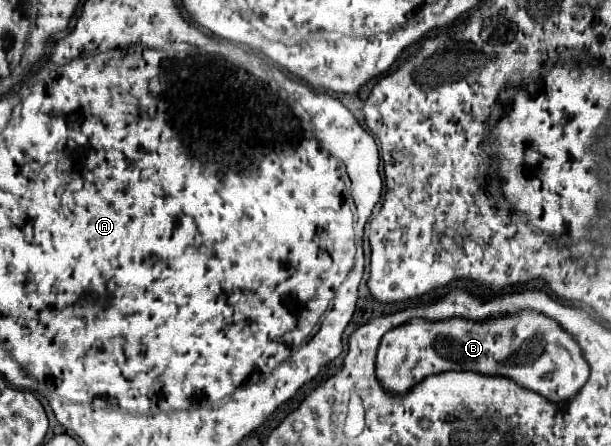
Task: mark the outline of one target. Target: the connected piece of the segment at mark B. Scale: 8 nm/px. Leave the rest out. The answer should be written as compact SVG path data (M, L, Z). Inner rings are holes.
M536 311L494 317L484 323L466 319L426 323L414 319L382 337L376 355L376 377L386 393L408 393L428 375L446 371L474 371L506 377L554 403L566 403L576 397L590 377L588 363L582 359L578 343L556 321Z

